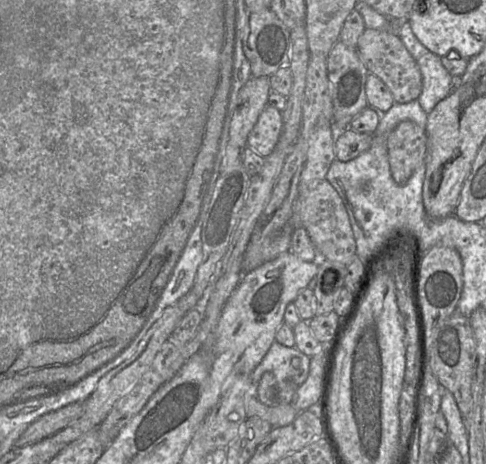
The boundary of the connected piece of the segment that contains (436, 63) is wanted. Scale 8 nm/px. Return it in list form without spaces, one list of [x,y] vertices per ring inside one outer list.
[[[407,21],[401,22],[398,36],[420,69],[423,86],[418,101],[429,114],[449,95],[452,75],[443,66],[441,57],[428,50],[417,39]]]

